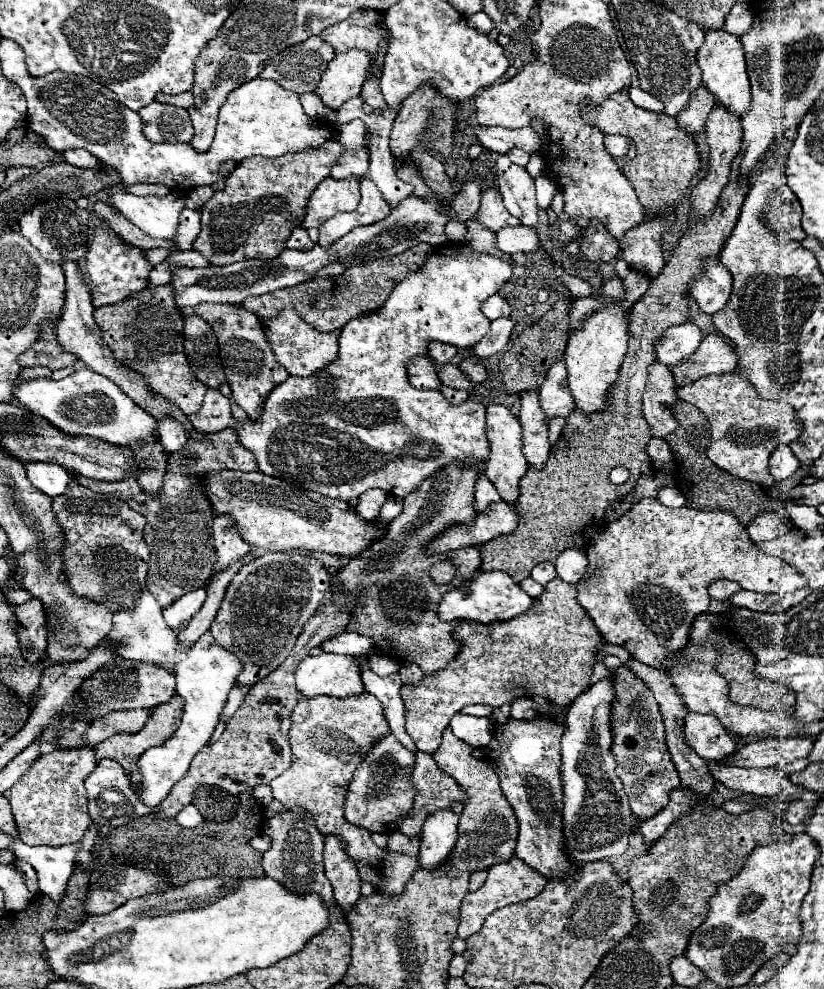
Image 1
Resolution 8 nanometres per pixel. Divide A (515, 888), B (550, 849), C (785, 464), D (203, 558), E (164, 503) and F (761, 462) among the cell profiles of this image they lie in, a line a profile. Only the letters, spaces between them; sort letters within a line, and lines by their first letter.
A
B
C
D E
F

